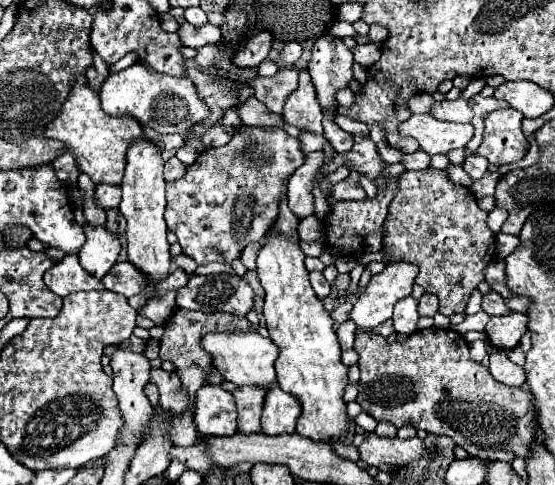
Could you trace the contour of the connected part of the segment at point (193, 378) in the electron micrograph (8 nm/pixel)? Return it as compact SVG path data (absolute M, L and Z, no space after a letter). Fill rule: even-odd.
M178 309L164 325L164 335L160 339L160 359L172 361L178 367L178 377L182 379L182 387L188 391L190 401L194 401L196 391L206 383L208 371L212 369L212 357L200 347L200 339L212 331L250 331L250 323L244 317L234 317L228 313L202 313Z

